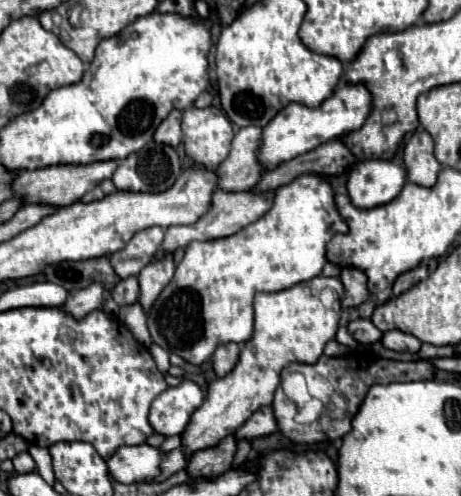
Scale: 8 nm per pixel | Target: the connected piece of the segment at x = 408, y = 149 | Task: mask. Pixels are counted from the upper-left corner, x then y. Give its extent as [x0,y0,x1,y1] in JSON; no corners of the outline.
[403,131,441,185]

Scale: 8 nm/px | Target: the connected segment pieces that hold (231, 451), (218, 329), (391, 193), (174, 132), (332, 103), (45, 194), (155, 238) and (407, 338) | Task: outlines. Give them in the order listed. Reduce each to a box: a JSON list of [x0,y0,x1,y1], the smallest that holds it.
[[187,433,237,477],[147,173,347,365],[347,161,405,209],[155,111,183,147],[265,83,373,167],[17,161,117,205],[109,227,165,279],[383,331,421,353]]

